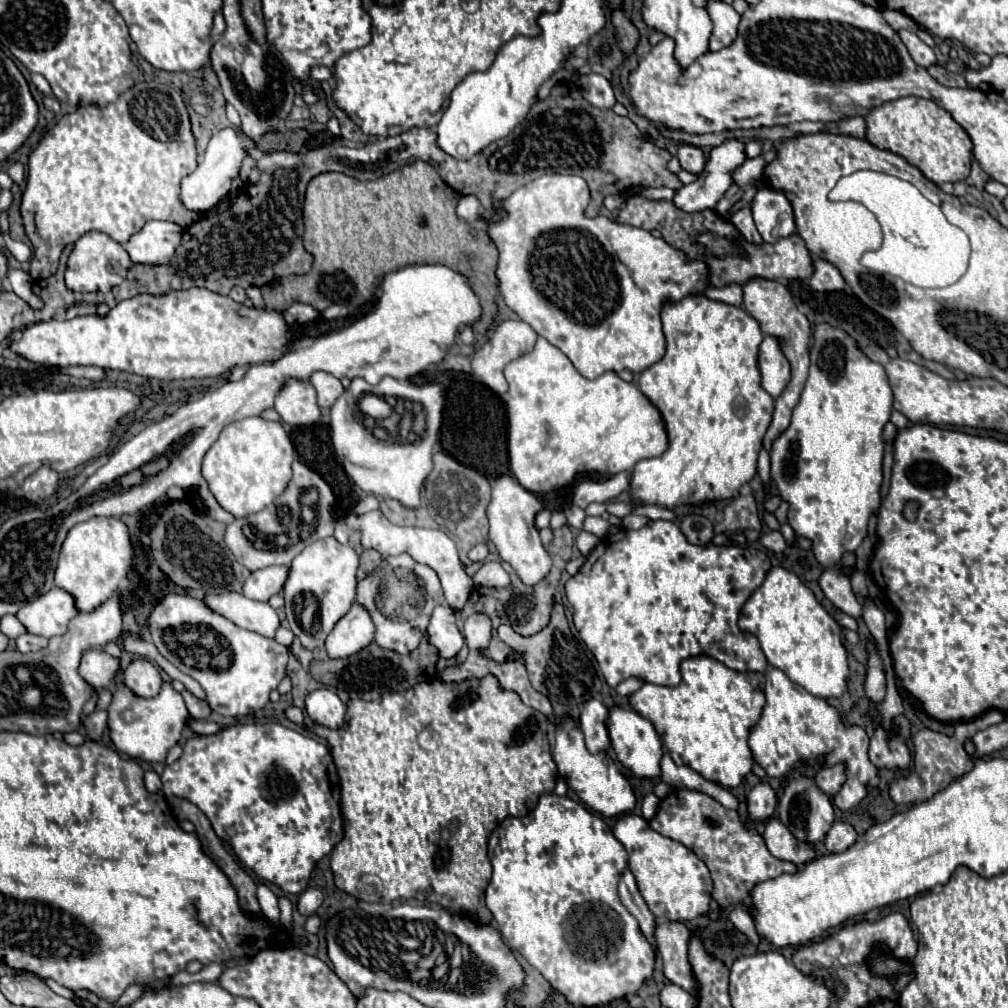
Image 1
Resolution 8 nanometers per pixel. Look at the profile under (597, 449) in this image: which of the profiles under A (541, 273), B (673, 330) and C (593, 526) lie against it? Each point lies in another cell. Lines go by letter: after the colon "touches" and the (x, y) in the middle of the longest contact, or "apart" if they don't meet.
A: touches (572, 362)
B: touches (664, 422)
C: apart

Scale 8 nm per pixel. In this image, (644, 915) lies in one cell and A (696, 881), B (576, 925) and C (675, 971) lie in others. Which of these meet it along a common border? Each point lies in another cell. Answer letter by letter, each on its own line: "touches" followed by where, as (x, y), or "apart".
A: touches (641, 894)
B: touches (630, 912)
C: touches (653, 933)

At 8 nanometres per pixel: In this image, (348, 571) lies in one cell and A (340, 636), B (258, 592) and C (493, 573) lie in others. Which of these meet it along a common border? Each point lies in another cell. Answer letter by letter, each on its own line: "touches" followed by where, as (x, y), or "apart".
A: touches (335, 624)
B: touches (285, 579)
C: apart

